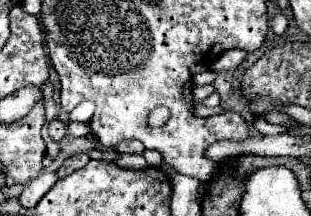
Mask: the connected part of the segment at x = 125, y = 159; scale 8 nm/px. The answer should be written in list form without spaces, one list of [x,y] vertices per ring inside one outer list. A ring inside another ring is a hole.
[[[119,153],[119,157],[115,159],[115,165],[117,167],[121,165],[123,169],[131,169],[131,171],[143,171],[149,167],[143,155],[137,155],[137,153]]]

